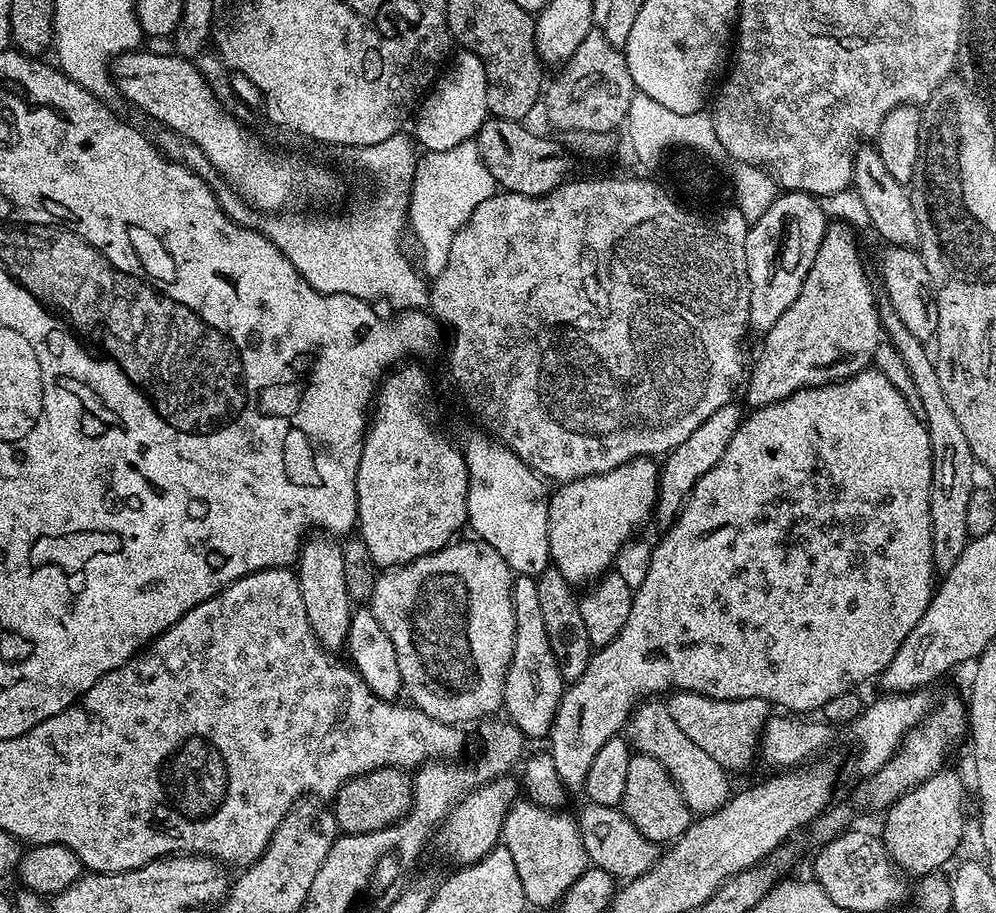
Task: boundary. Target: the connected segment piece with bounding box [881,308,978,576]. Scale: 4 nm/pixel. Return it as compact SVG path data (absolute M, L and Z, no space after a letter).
M891 308L881 311L881 327L889 340L895 346L897 355L903 360L903 369L914 379L917 396L922 401L922 418L925 422L932 450L932 482L930 494L931 520L931 554L933 569L939 575L945 575L952 570L963 550L970 541L966 530L967 505L970 503L976 487L974 474L978 472L977 462L973 457L970 442L950 407L950 402L943 393L942 382L939 381L935 361L926 350L927 345L914 334L910 333L902 318Z

